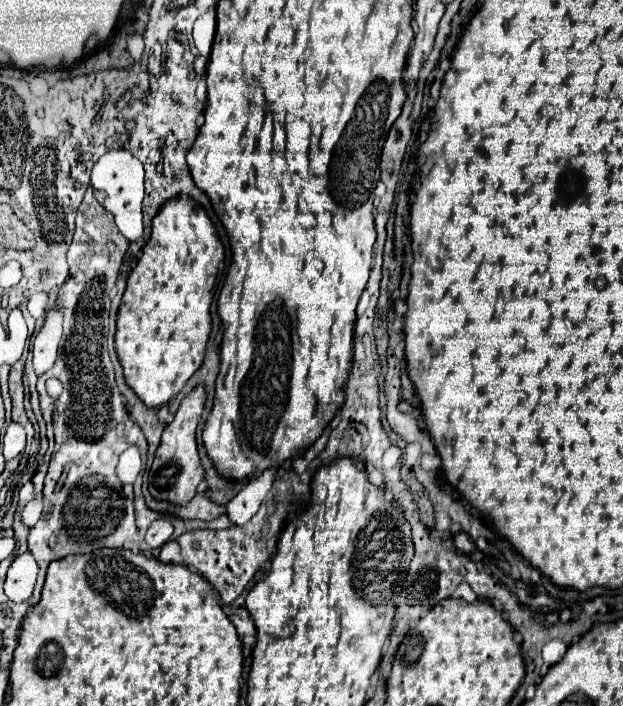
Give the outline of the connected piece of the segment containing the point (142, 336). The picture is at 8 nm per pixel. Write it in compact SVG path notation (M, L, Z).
M190 198L168 200L152 220L152 236L132 268L126 292L116 316L116 354L124 368L126 384L148 404L148 408L166 406L200 368L210 336L210 304L218 268L224 262L224 246L206 212Z

